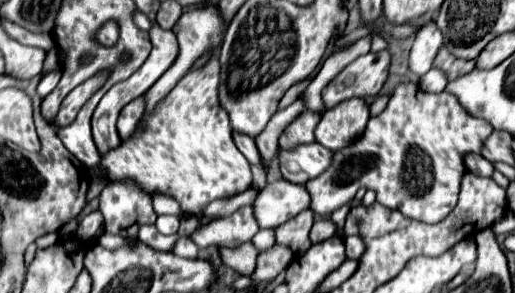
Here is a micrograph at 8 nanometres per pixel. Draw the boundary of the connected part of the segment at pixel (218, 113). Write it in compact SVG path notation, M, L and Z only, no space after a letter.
M210 57L210 61L202 67L192 69L188 75L180 79L180 83L170 91L170 95L158 105L154 115L148 117L148 127L140 133L134 133L120 147L112 149L104 155L100 165L106 169L108 177L114 181L116 177L130 177L138 181L150 196L154 193L170 193L180 203L182 215L194 215L196 219L204 217L204 207L214 199L242 193L252 187L252 169L246 163L246 157L238 151L232 141L232 127L226 111L222 111L218 103L218 57Z

